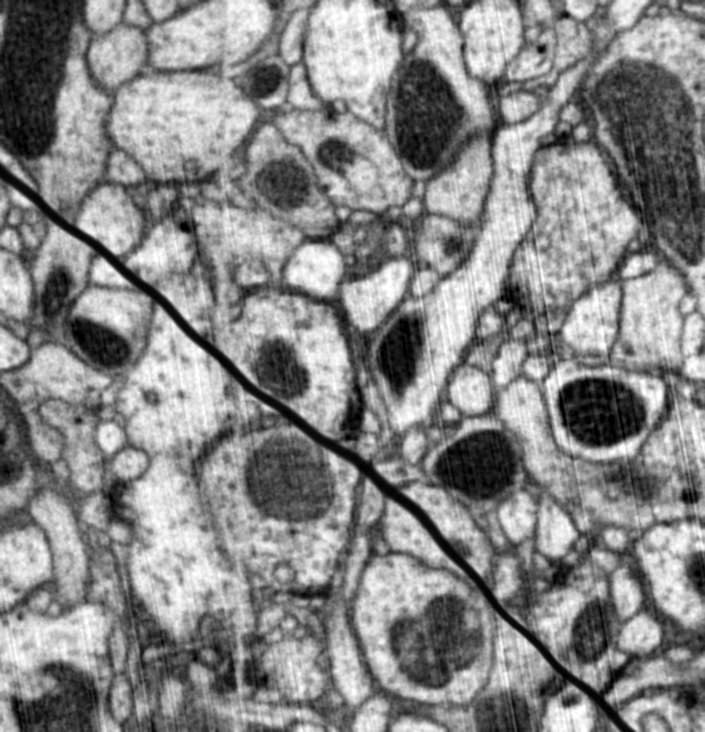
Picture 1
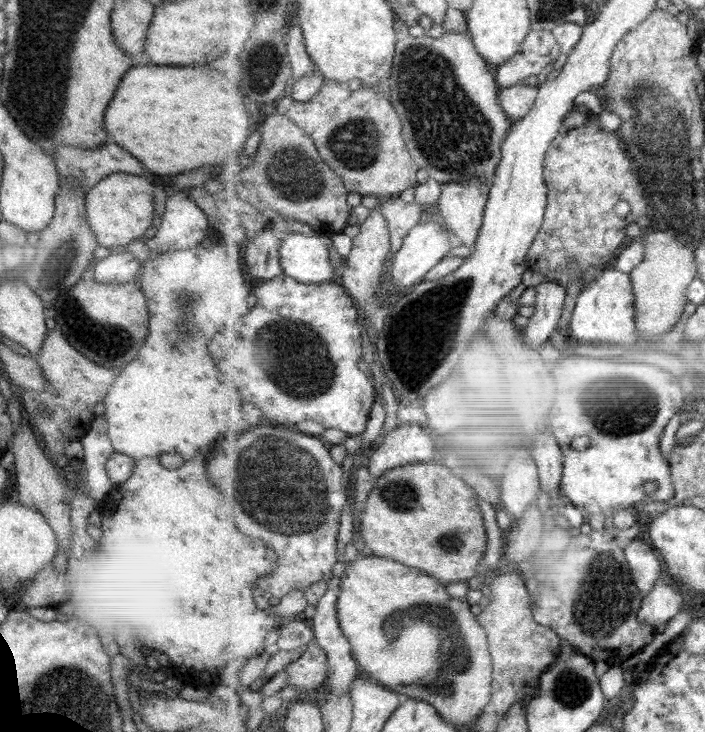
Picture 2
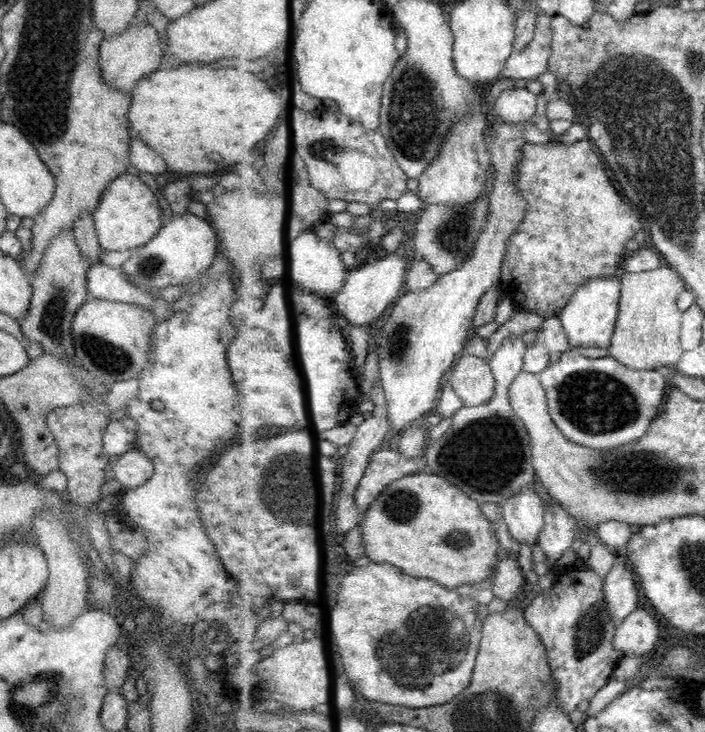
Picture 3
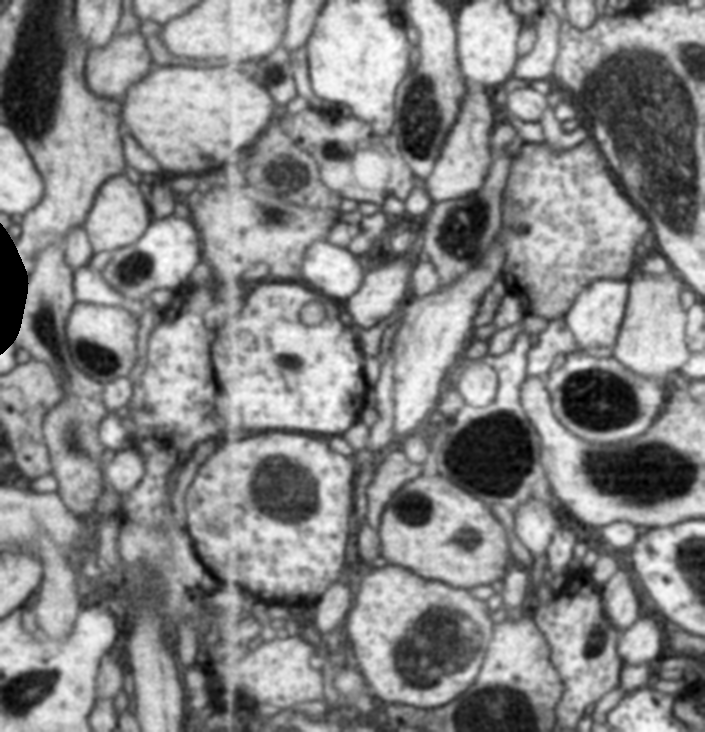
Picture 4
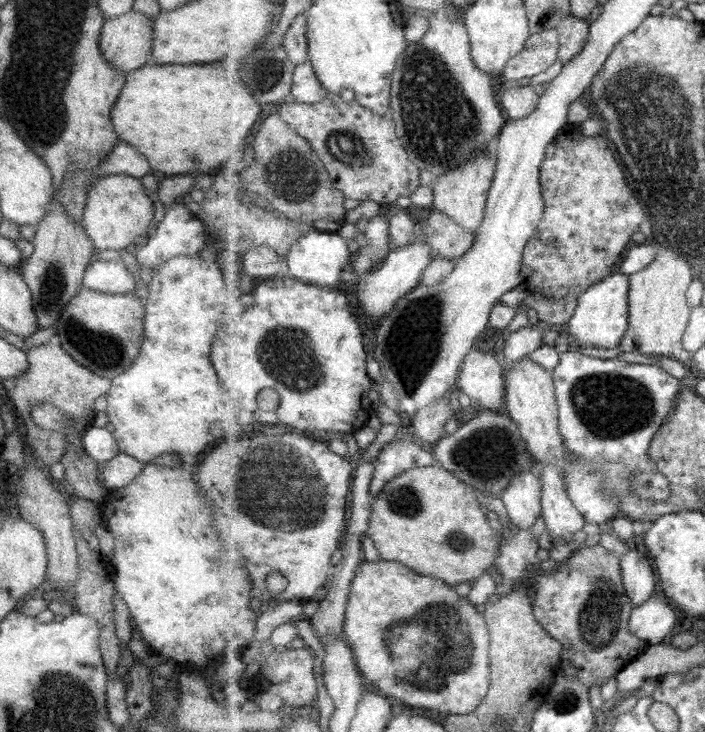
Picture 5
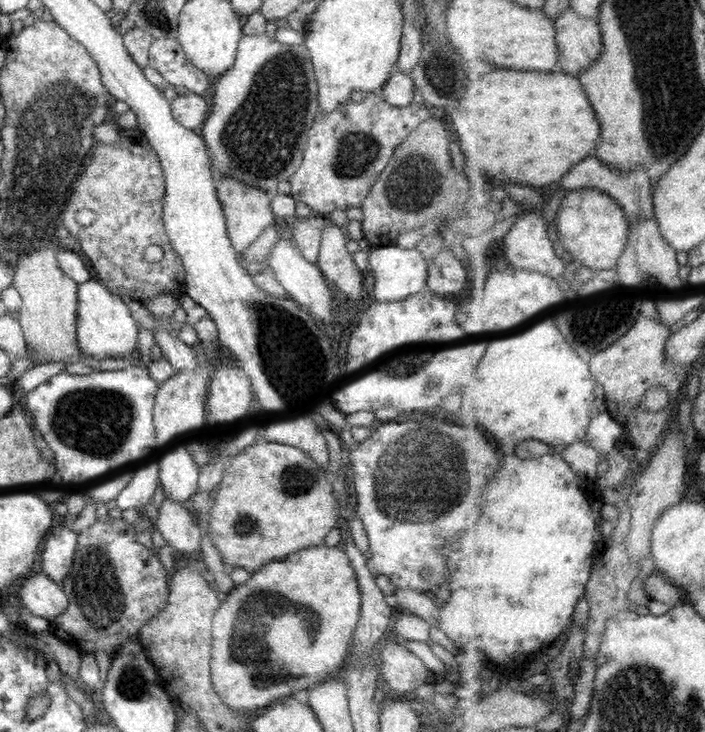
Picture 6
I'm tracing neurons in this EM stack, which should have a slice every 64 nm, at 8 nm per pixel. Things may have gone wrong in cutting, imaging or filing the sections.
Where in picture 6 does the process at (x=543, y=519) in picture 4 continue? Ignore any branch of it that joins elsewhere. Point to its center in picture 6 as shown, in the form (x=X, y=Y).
(x=177, y=475)

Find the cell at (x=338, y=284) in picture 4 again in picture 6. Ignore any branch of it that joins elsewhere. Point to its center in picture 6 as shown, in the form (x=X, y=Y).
(x=395, y=274)

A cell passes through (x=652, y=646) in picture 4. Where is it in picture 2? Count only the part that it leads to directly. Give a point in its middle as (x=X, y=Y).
(x=661, y=605)

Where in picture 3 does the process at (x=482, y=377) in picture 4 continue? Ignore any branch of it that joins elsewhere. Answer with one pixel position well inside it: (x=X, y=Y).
(x=473, y=381)

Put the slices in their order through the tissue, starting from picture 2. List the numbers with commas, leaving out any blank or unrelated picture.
2, 6, 5, 1, 3, 4

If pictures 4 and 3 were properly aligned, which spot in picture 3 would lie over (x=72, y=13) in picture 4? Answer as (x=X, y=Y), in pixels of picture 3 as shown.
(x=80, y=13)

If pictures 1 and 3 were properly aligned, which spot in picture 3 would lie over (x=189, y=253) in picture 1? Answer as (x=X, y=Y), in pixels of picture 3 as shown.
(x=212, y=244)

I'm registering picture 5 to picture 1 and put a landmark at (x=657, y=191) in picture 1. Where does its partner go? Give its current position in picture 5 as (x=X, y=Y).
(x=660, y=187)

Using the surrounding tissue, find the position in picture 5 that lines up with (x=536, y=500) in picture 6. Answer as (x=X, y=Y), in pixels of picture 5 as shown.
(x=165, y=509)

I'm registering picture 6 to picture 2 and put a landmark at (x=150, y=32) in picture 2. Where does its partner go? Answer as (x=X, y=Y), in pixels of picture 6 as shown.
(x=556, y=38)

